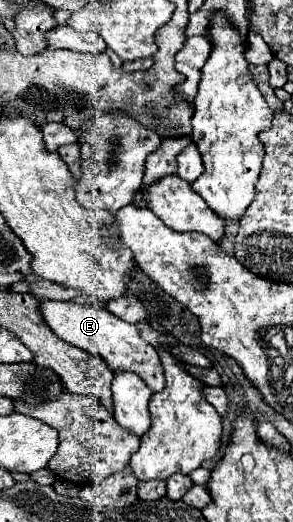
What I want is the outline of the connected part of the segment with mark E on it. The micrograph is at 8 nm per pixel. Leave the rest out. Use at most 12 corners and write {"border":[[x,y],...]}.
{"border":[[39,300],[65,342],[165,388],[157,350],[101,306]]}

